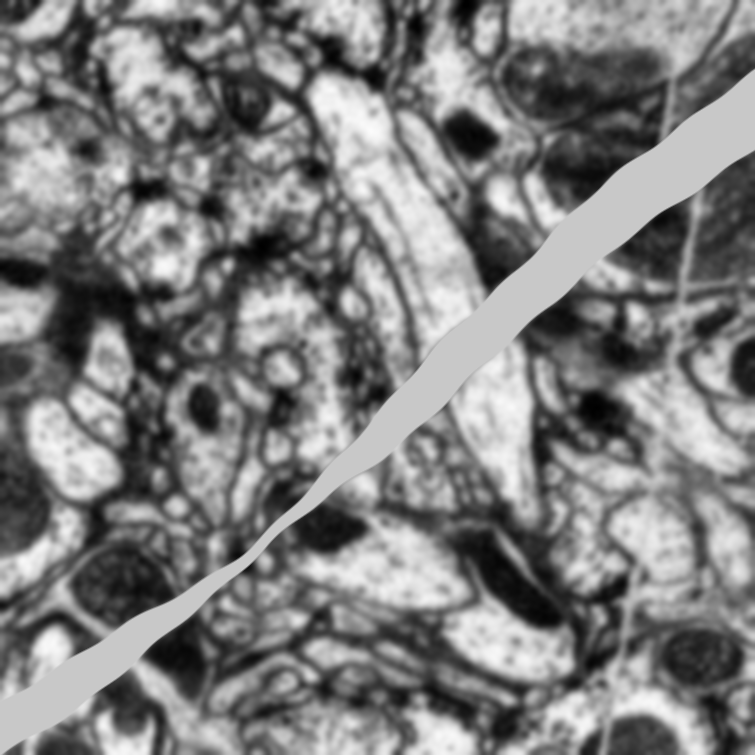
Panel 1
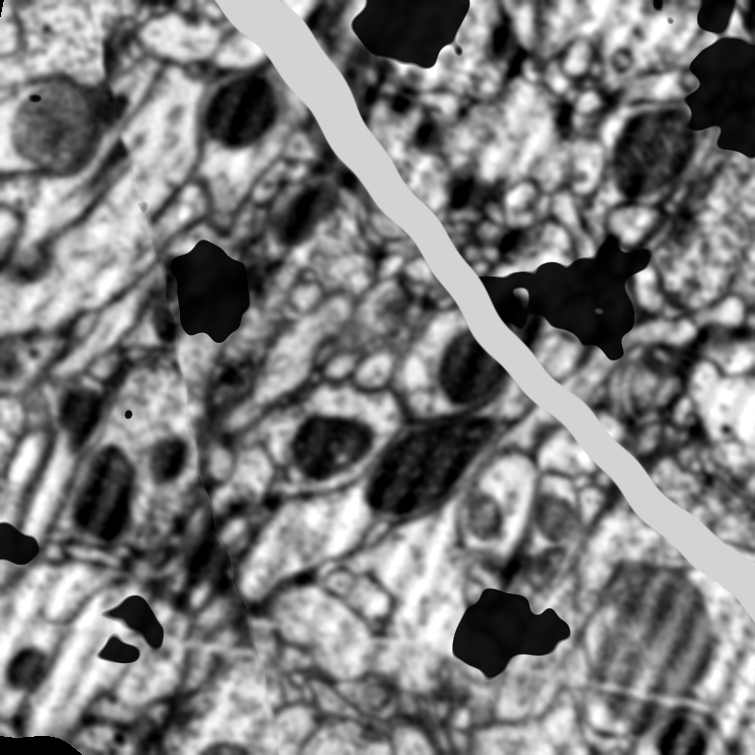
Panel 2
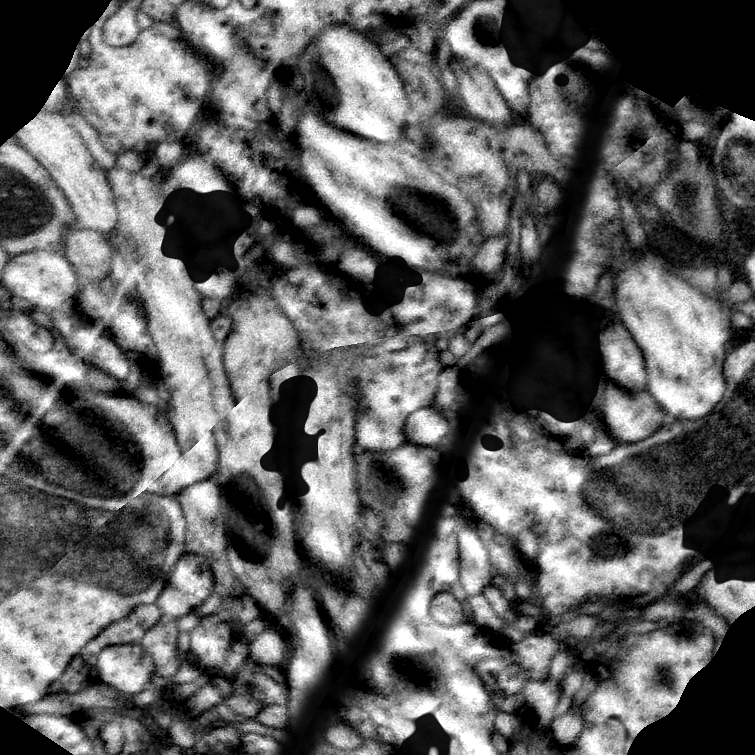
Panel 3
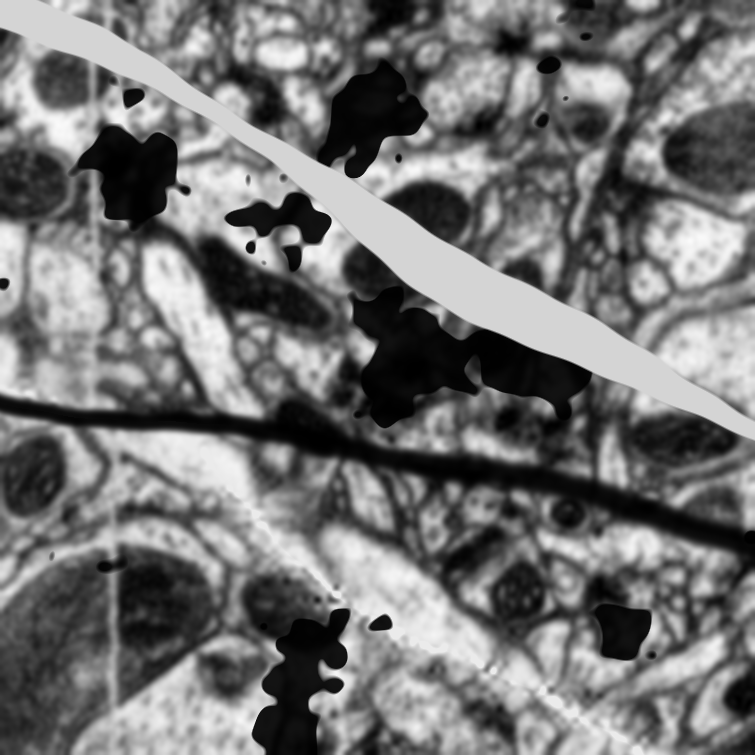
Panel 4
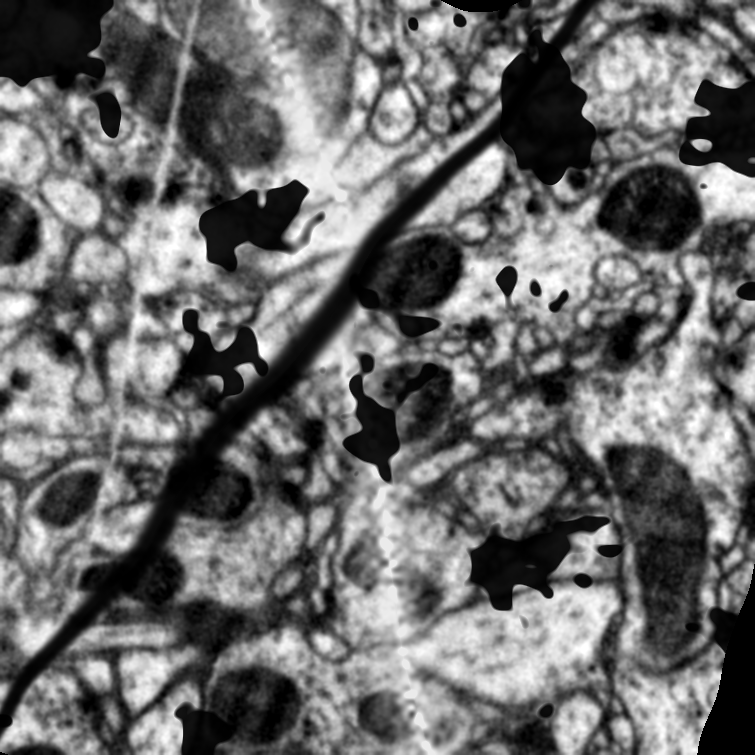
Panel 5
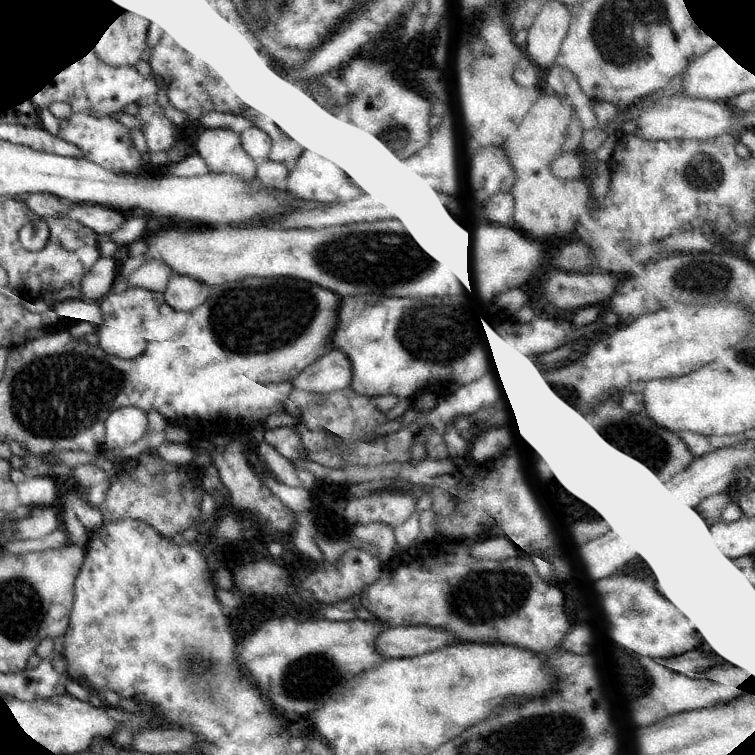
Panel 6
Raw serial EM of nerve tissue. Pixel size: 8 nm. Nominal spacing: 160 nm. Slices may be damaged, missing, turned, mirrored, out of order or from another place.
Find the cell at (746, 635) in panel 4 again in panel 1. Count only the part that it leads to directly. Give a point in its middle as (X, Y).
(27, 76)

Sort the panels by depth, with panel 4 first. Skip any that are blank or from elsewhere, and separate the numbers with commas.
4, 1, 3, 5, 6, 2

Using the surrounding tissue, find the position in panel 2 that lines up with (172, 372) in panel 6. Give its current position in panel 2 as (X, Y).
(582, 233)

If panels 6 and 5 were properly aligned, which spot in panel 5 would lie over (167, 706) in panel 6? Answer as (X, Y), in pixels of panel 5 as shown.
(711, 539)

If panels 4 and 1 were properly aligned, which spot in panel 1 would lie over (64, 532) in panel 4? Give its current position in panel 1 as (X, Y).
(731, 301)

